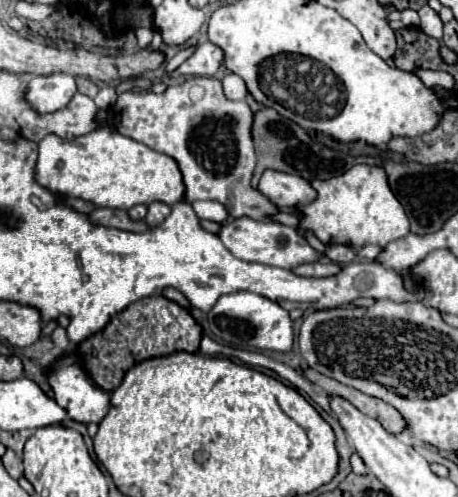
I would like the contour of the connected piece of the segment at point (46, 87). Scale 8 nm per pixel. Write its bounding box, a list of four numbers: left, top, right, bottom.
[27,73,75,113]

